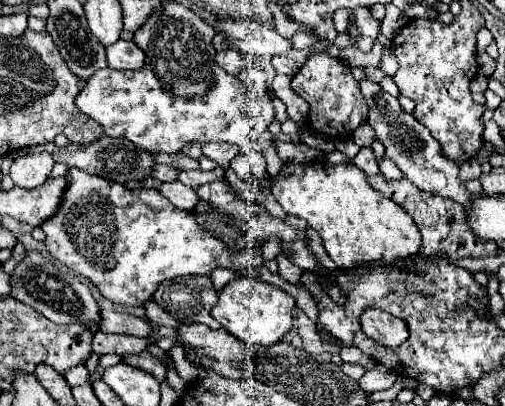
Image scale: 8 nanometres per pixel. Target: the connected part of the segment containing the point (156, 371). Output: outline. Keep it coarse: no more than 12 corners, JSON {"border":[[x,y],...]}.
{"border":[[149,351],[123,355],[121,361],[165,381],[163,361]]}

